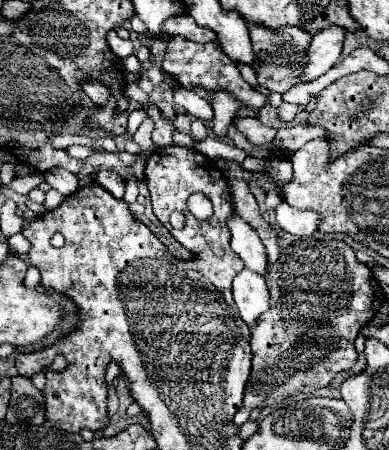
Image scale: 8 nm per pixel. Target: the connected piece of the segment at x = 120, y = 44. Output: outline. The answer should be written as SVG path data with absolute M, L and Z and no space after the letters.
M110 31L108 33L108 47L112 49L112 53L118 57L118 59L124 59L124 57L128 57L128 55L132 55L134 53L134 45L132 45L132 41L130 39L120 39L114 31Z

